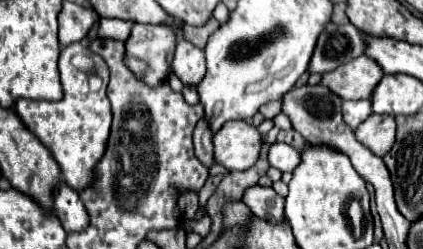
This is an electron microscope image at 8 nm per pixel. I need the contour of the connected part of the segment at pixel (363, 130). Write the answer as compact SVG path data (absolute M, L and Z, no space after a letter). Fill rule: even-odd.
M371 115L355 129L355 137L375 155L383 157L395 141L395 119L391 115Z

